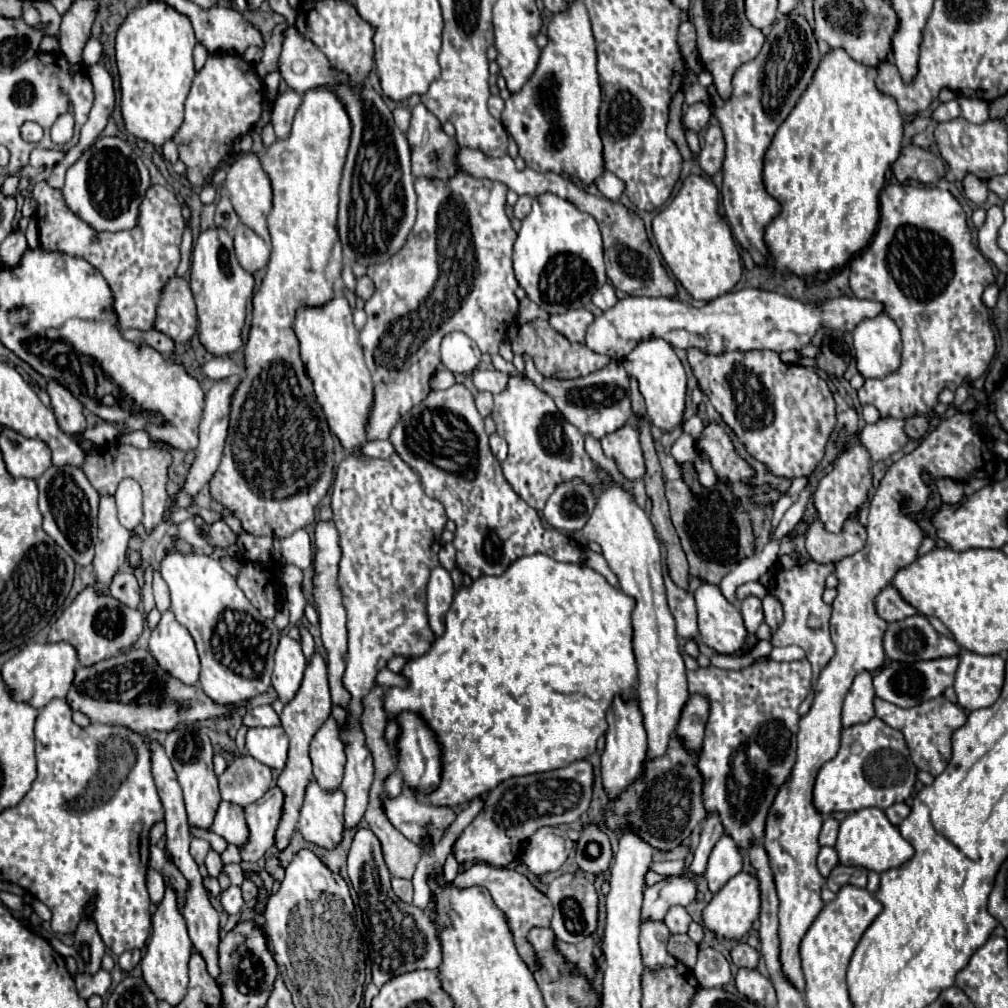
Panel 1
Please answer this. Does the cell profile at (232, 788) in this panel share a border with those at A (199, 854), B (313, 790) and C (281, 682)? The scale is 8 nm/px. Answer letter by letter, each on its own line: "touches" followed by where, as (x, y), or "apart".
A: apart
B: apart
C: apart

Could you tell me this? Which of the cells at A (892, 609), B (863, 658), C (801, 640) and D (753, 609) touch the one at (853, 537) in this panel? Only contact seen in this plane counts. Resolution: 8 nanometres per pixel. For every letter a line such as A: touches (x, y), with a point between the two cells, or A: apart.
A: apart
B: touches (859, 550)
C: touches (821, 562)
D: apart

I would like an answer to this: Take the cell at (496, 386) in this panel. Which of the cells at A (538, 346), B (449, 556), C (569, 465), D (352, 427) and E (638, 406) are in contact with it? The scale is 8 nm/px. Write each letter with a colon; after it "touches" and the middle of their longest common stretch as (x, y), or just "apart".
A: apart
B: apart
C: touches (505, 386)
D: apart
E: apart

